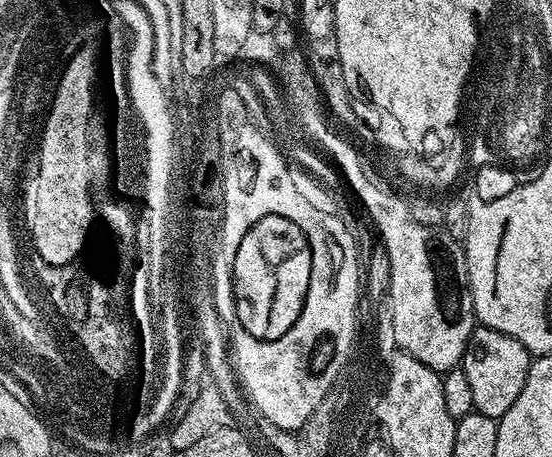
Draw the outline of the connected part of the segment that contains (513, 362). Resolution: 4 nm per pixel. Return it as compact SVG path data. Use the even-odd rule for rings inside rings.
M474 327L467 342L465 357L459 365L467 374L467 383L471 385L474 409L500 421L501 416L515 406L515 398L519 398L519 390L523 390L527 382L530 363L531 353L525 349L523 342L494 328Z

